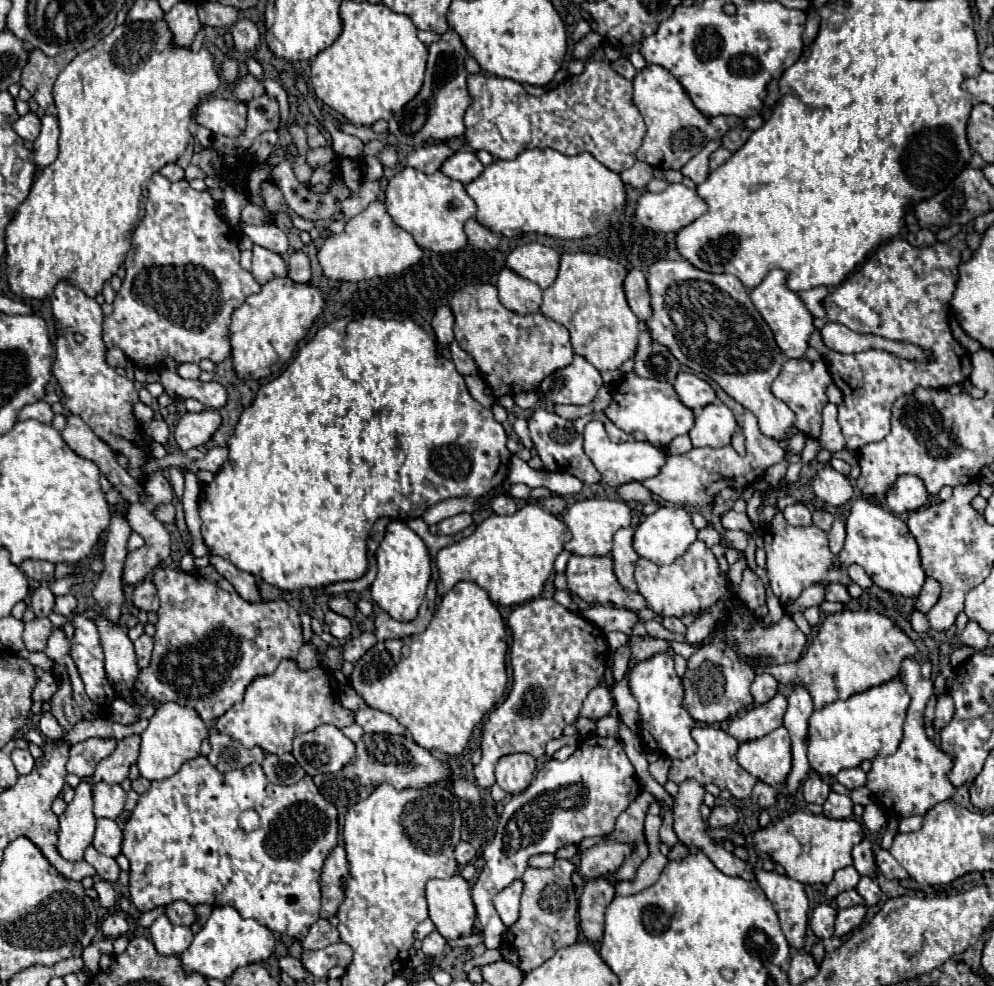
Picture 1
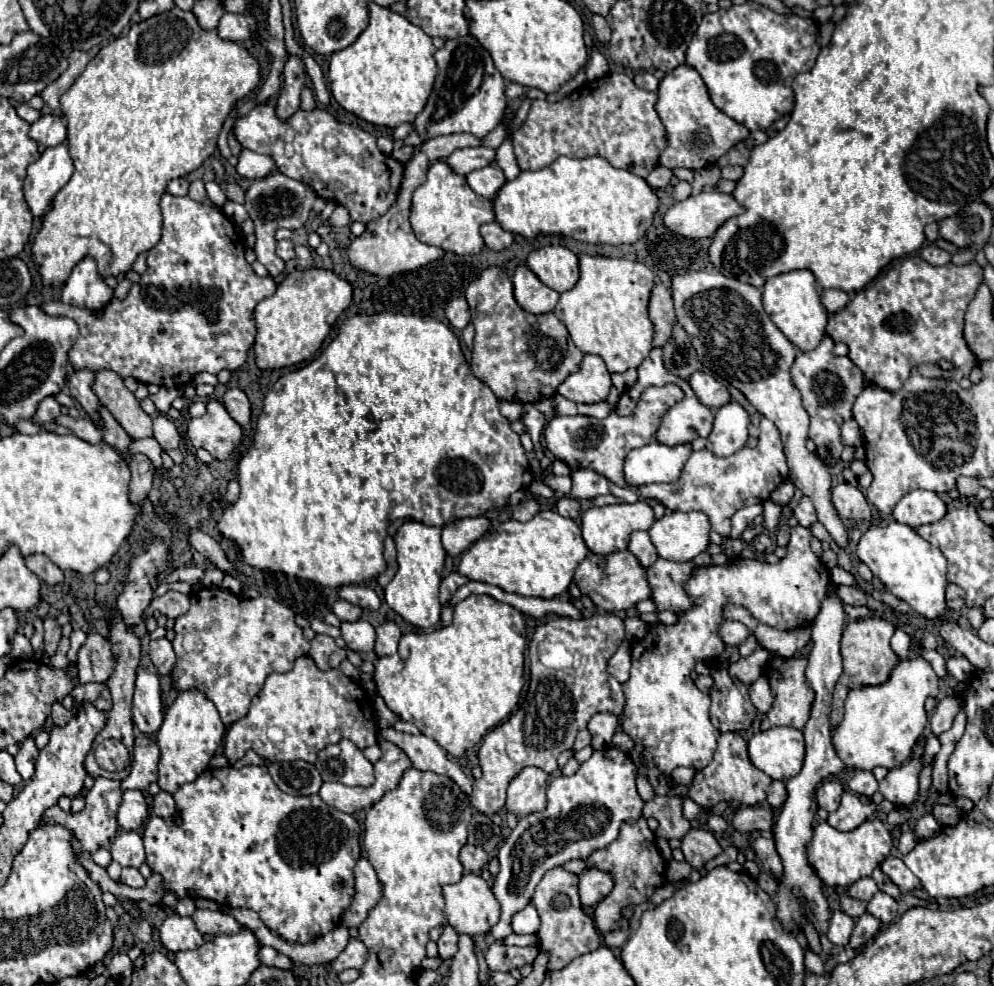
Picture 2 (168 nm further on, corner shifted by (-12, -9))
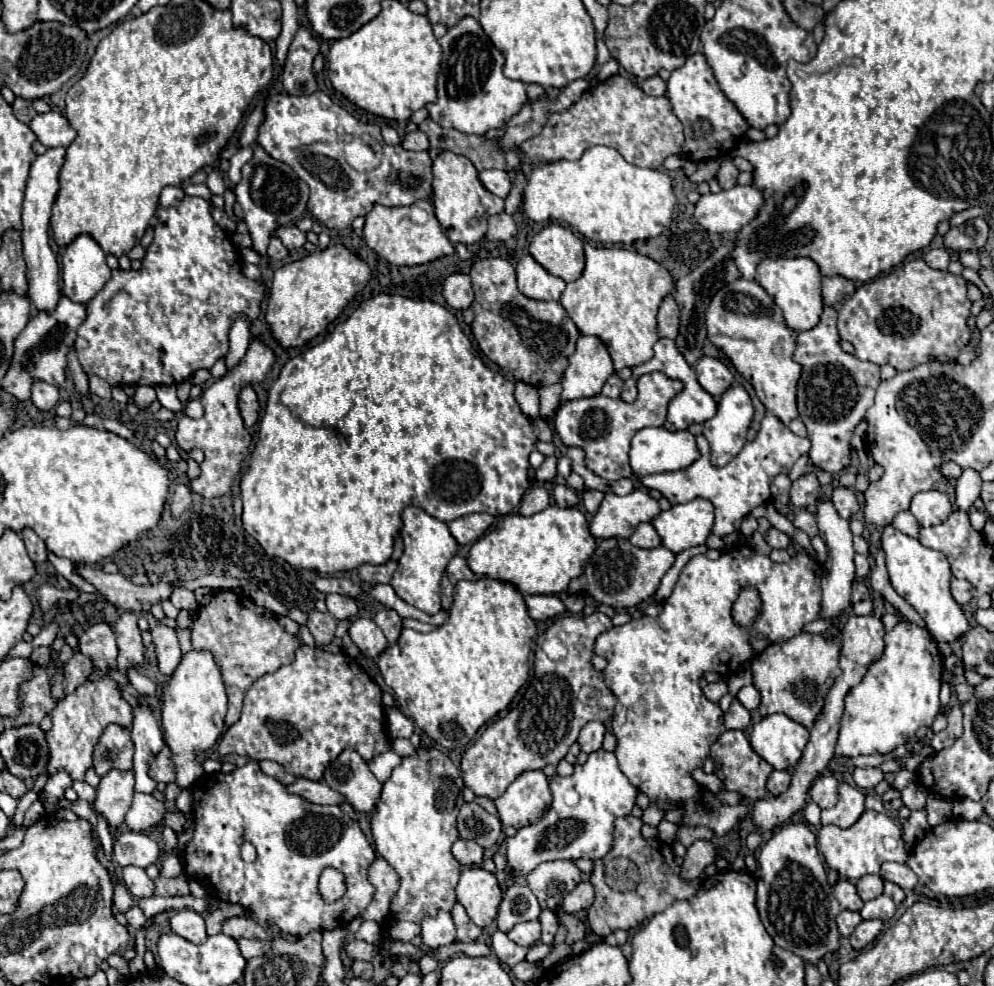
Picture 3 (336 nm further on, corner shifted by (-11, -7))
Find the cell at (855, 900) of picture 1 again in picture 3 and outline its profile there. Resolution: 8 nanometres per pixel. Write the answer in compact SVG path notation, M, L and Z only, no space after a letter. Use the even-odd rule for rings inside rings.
M843 880L843 882L837 882L835 888L833 888L833 894L835 898L839 900L841 908L843 910L851 910L851 912L859 912L863 908L863 900L859 898L857 890L855 890L855 884Z

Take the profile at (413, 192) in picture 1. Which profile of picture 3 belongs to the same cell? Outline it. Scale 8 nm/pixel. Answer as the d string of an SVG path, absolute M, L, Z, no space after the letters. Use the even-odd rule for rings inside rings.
M443 150L435 160L433 160L433 196L431 204L435 208L435 216L445 232L445 236L453 244L475 244L479 242L485 232L487 232L487 218L491 214L503 212L503 200L497 198L495 194L487 192L485 186L477 178L475 166L463 158L457 156L449 150Z

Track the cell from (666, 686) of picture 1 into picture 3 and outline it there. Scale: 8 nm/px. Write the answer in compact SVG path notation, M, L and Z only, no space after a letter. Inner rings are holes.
M739 544L731 550L723 552L719 560L709 560L707 556L699 554L693 556L671 592L665 600L663 614L657 618L641 616L639 620L631 620L625 626L611 628L609 632L601 634L595 642L595 654L607 660L607 668L603 670L605 682L611 692L617 696L619 706L615 706L613 714L613 734L617 736L617 762L621 772L631 780L631 784L647 794L651 802L657 802L669 808L669 800L677 800L679 808L687 812L683 824L697 826L703 824L711 828L715 834L727 834L733 824L747 814L747 806L723 806L717 796L707 788L699 786L689 774L709 756L711 744L719 738L725 730L721 722L721 708L709 701L699 686L699 680L705 670L719 670L719 666L741 666L745 660L753 658L753 650L749 646L749 638L753 634L767 636L773 644L787 642L789 638L797 636L801 628L819 618L819 602L821 602L821 566L813 562L807 554L797 552L789 562L775 564L769 556L757 554L751 546ZM743 588L755 588L761 598L759 614L751 626L737 626L733 620L733 604L739 598Z

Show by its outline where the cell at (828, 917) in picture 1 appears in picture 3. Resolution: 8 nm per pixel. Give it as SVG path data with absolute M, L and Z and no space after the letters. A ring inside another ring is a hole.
M843 910L839 916L837 916L837 926L839 926L839 934L843 936L843 938L847 938L853 930L855 930L855 926L861 922L863 918L859 916L859 912L851 912L851 910Z

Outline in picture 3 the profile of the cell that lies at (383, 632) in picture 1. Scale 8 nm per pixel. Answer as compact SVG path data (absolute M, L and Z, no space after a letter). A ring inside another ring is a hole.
M455 556L455 558L449 562L447 574L449 574L449 578L451 578L453 584L459 582L459 580L475 580L475 578L477 578L477 576L469 570L465 558L461 558L461 556Z

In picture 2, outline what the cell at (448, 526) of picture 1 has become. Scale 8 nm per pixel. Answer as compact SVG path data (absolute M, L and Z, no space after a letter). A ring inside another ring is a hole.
M474 516L474 518L460 518L448 526L442 528L442 544L448 556L458 556L466 548L470 548L480 536L486 534L490 528L490 520L484 516Z

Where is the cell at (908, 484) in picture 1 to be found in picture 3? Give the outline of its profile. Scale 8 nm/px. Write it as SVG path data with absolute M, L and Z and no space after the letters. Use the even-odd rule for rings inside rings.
M927 490L927 492L917 492L911 498L911 508L909 512L915 516L919 526L935 526L951 514L951 502L945 494L937 490Z

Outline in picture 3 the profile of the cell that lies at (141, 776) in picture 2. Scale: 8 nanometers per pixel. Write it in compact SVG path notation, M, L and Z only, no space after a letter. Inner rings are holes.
M165 746L151 762L149 762L149 776L155 780L155 782L173 782L175 780L175 766L169 758L169 748Z

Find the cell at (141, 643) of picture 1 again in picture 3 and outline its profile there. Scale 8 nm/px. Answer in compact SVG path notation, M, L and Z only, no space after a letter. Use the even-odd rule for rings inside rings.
M159 624L157 628L151 630L151 636L153 636L153 644L155 644L159 672L165 676L171 676L181 662L181 650L179 650L177 634L173 628Z

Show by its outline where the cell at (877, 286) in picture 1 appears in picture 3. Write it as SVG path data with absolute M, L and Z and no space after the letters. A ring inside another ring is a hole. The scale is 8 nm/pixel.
M923 258L903 262L887 276L875 278L855 290L855 294L839 306L837 330L841 340L855 346L855 356L873 364L891 364L897 372L911 370L923 362L957 362L961 348L969 344L971 330L967 326L971 300L967 296L969 282L963 276L955 276L949 270L933 270Z

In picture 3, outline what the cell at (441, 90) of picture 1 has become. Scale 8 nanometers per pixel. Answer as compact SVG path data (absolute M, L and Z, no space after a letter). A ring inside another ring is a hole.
M463 18L459 26L449 28L439 44L443 48L443 60L437 80L437 102L427 106L433 122L465 134L485 134L521 110L527 100L525 84L503 74L503 54L495 50L475 18Z

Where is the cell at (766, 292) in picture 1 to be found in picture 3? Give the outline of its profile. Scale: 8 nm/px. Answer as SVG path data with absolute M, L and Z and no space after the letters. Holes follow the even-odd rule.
M767 258L767 262L761 262L757 266L755 282L761 284L781 308L785 324L795 332L805 332L815 328L823 314L821 278L823 276L819 272L819 266L809 258Z

